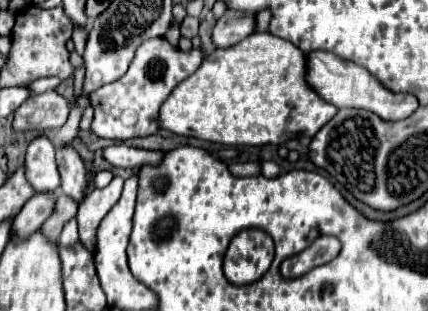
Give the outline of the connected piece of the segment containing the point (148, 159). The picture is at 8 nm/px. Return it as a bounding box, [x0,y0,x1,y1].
[104,145,164,169]

